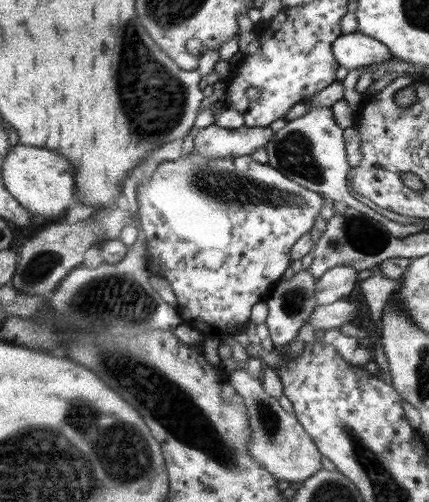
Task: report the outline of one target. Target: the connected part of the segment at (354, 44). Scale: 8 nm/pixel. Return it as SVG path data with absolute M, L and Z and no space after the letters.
M358 30L349 34L341 33L333 41L332 53L339 65L348 71L375 66L391 55L382 42Z

